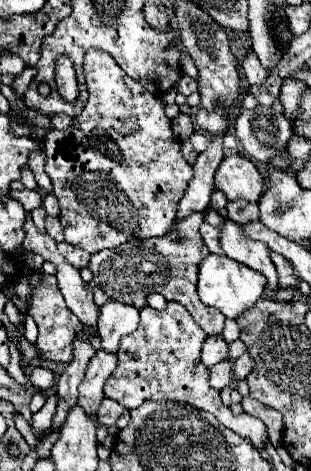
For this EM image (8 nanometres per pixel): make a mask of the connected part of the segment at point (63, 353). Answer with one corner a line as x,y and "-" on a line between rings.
43,274
39,280
39,286
33,290
33,300
31,300
31,308
29,314
33,316
33,320
39,326
39,336
37,336
37,350
39,356
51,362
61,362
67,364
67,360
71,360
71,336
75,336
75,328
79,328
79,318
73,316
73,312
63,304
63,296
57,288
57,280
53,274

